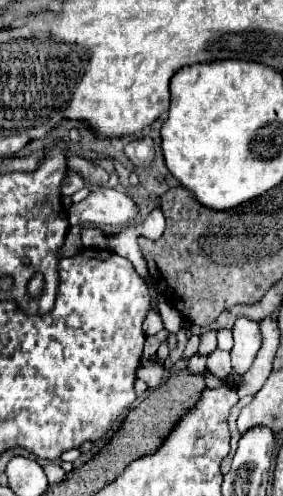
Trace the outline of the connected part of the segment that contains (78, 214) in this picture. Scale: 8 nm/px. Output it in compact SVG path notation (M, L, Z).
M96 187L84 201L70 205L68 219L70 225L102 223L110 227L126 227L136 217L136 213L138 207L126 193L108 187Z

